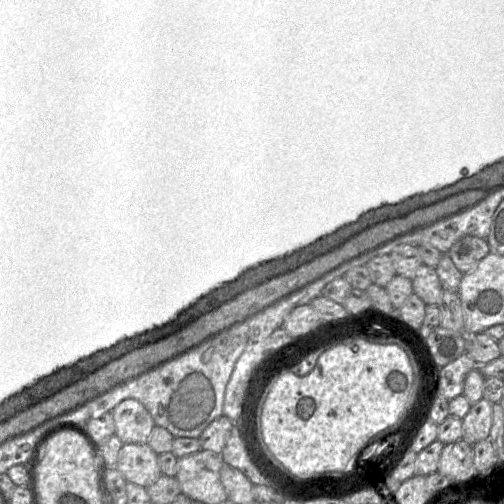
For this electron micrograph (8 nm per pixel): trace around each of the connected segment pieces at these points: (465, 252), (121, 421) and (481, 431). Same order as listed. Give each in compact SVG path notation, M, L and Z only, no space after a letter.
M465 236L455 242L447 254L457 269L464 274L471 271L489 253L486 239Z
M126 399L111 412L115 422L115 435L123 444L148 443L155 422L141 402Z
M482 398L462 419L462 439L469 444L488 438L493 419L493 403Z

